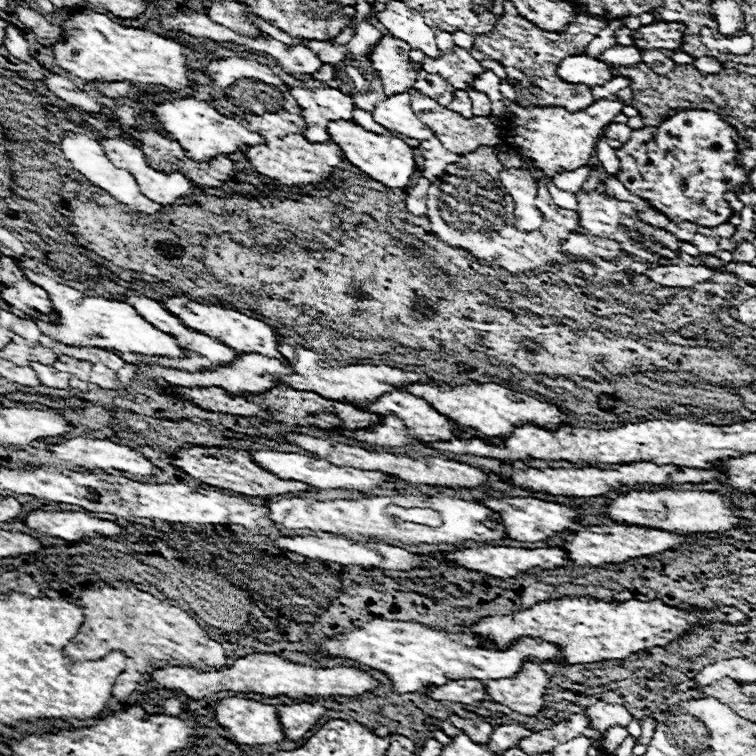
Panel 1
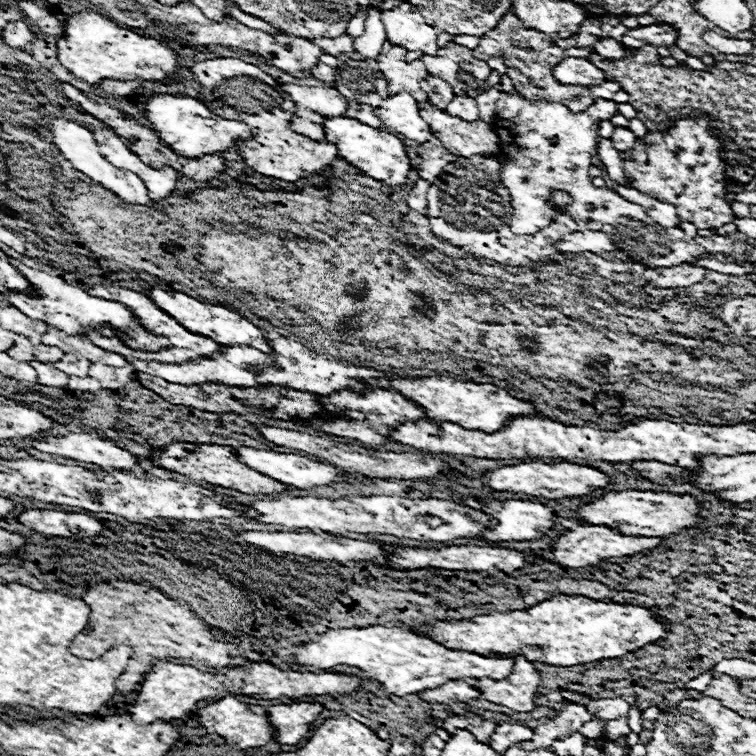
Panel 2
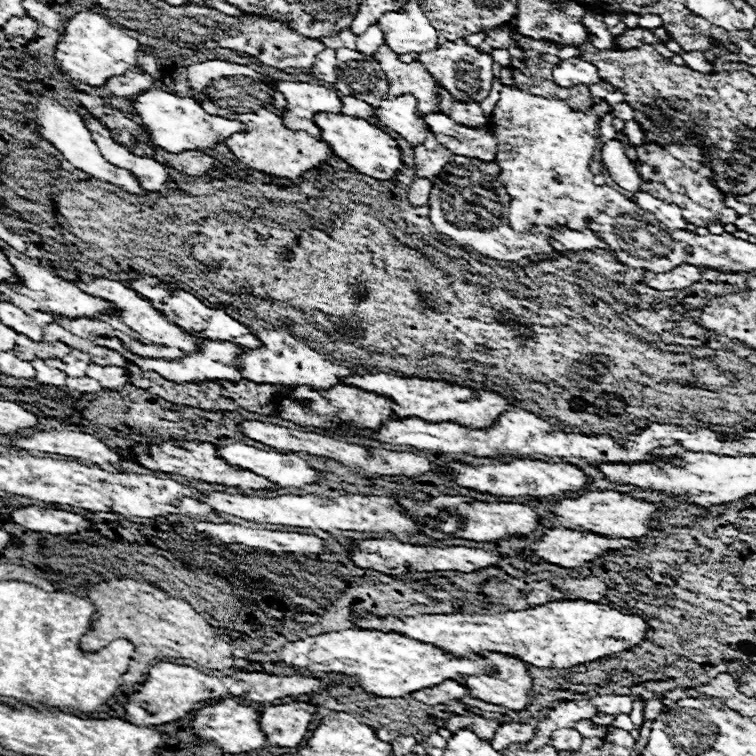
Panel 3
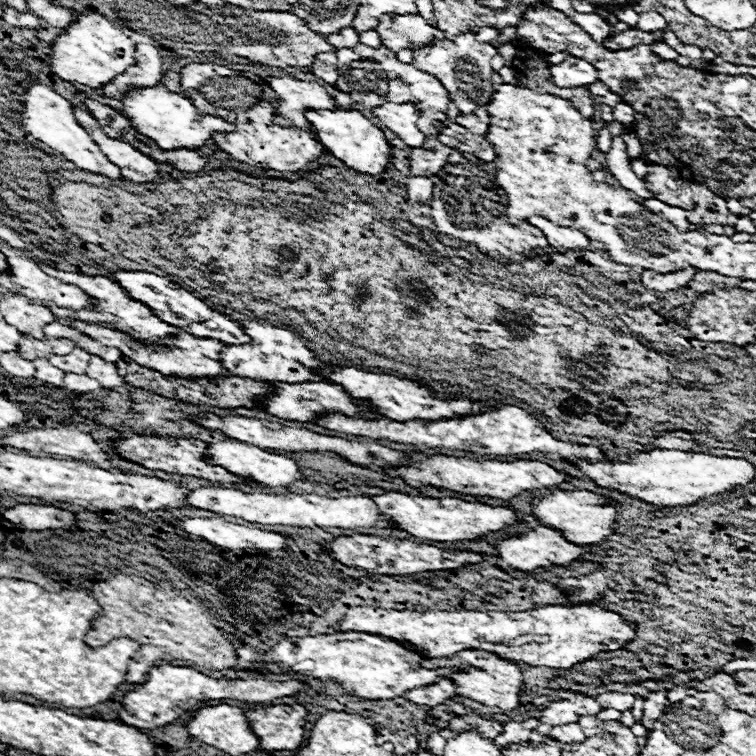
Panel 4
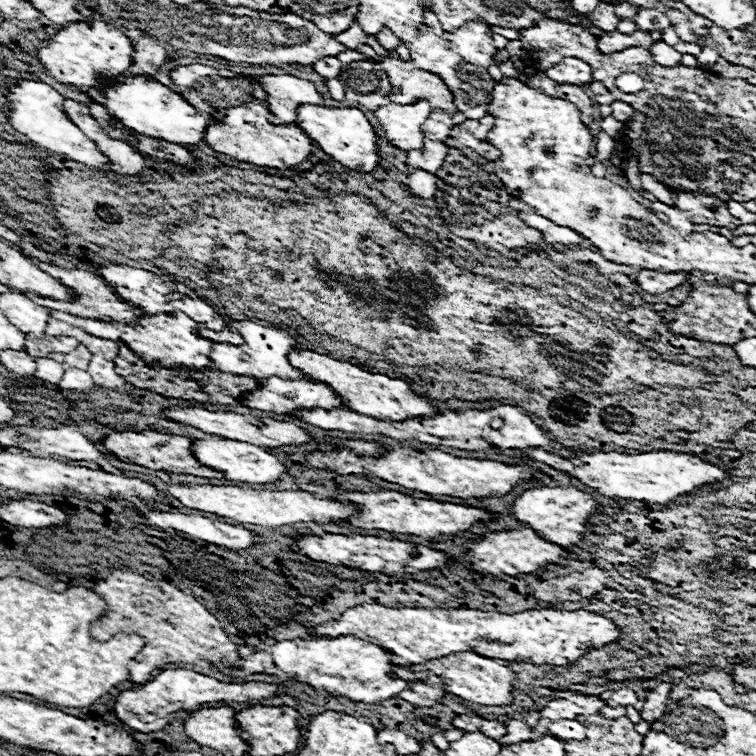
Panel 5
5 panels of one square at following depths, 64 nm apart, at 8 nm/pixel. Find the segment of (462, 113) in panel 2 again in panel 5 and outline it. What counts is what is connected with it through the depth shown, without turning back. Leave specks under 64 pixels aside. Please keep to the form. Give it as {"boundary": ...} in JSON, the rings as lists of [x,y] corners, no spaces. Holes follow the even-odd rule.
{"boundary":[[[484,116],[484,118],[480,118],[480,120],[466,120],[466,122],[462,122],[460,124],[460,128],[462,130],[468,130],[468,132],[472,132],[476,138],[480,138],[480,140],[486,140],[486,134],[488,134],[488,130],[494,126],[494,116]]]}

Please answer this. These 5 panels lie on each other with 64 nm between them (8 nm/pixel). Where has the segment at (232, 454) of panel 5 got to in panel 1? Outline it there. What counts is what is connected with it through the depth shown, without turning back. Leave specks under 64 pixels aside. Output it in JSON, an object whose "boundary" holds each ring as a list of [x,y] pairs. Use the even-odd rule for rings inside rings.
{"boundary":[[[254,450],[250,452],[252,460],[256,464],[260,464],[264,470],[272,472],[274,476],[282,478],[282,480],[296,480],[296,482],[304,482],[312,488],[346,488],[346,490],[360,490],[360,492],[368,492],[376,486],[380,486],[382,482],[394,482],[398,478],[390,478],[384,476],[380,472],[364,472],[364,470],[356,470],[356,468],[340,468],[334,466],[326,460],[318,460],[318,458],[310,458],[310,456],[302,456],[302,454],[292,454],[292,452],[276,452],[276,450]]]}

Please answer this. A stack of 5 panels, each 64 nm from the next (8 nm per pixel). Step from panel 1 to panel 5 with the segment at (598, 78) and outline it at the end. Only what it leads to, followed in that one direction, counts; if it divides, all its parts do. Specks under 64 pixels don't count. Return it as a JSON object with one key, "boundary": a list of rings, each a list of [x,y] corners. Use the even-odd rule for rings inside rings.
{"boundary":[[[562,58],[556,66],[546,70],[546,76],[560,80],[560,84],[586,84],[592,82],[592,70],[578,58]]]}

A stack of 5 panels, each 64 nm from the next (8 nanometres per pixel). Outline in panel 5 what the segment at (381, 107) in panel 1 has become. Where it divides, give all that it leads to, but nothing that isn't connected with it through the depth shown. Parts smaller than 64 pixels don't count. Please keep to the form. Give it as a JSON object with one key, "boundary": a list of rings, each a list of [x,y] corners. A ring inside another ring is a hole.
{"boundary":[[[418,100],[414,104],[394,104],[378,108],[376,118],[386,134],[386,140],[400,150],[420,150],[424,132],[422,124],[430,114],[430,104]]]}

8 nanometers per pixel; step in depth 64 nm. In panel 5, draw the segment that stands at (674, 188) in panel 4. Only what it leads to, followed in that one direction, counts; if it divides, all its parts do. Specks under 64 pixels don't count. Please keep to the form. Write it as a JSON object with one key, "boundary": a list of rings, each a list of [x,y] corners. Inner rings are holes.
{"boundary":[[[680,192],[676,194],[676,206],[686,212],[690,222],[694,224],[708,224],[708,226],[720,226],[728,230],[736,230],[740,226],[740,220],[734,218],[726,204],[722,200],[716,200],[714,196],[694,194],[694,192]]]}

